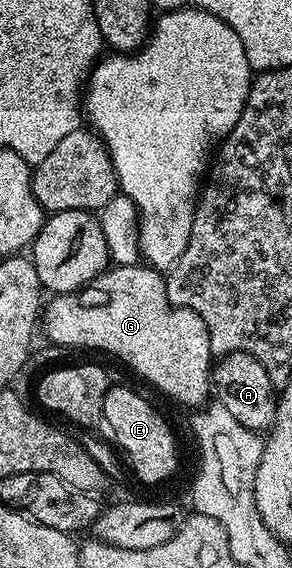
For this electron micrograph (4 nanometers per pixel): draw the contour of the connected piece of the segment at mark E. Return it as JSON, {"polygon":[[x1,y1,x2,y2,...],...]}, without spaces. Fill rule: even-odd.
{"polygon":[[111,385,106,391,102,412,105,430,110,430,109,438,120,452,130,475,134,474,142,483,162,483,173,477,178,467,178,443,174,440,174,431,140,392]]}

